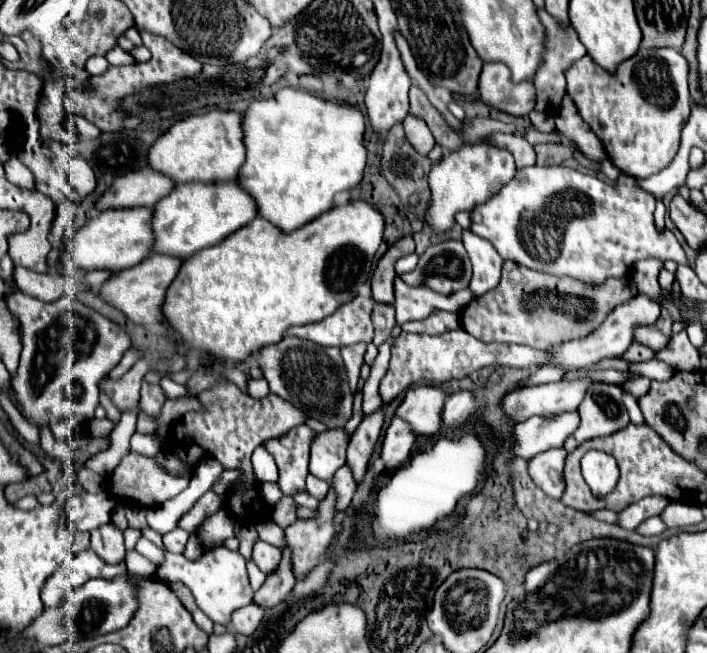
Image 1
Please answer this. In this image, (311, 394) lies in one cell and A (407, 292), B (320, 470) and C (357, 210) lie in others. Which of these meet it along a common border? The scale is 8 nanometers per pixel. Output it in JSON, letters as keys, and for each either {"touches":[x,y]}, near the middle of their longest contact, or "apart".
{"A":"apart","B":{"touches":[335,427]},"C":{"touches":[271,343]}}

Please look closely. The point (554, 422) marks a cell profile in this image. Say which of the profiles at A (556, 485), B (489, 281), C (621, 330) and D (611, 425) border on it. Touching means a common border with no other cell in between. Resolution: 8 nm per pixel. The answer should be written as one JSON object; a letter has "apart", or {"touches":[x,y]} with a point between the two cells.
{"A":{"touches":[544,451]},"B":"apart","C":"apart","D":{"touches":[576,428]}}

